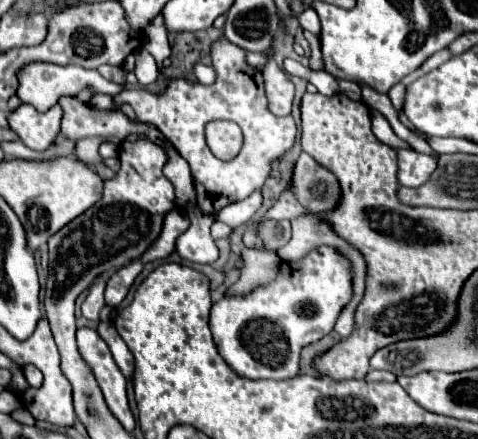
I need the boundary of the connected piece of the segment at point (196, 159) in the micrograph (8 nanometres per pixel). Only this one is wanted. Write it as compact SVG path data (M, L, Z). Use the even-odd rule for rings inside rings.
M221 35L215 43L211 43L211 65L217 73L213 85L175 77L169 79L167 87L159 93L145 87L131 87L113 97L115 109L119 109L121 103L129 103L137 117L155 125L179 151L179 155L189 163L197 191L197 207L203 213L207 213L207 209L211 209L209 213L217 213L219 209L243 201L255 189L263 187L265 179L271 173L271 163L277 157L285 155L295 143L297 125L293 117L275 117L267 109L263 75L257 67L247 63L245 55L247 53L241 47L233 45L225 39L225 35ZM209 119L231 119L241 127L245 143L235 159L215 159L215 155L207 147L203 129Z

